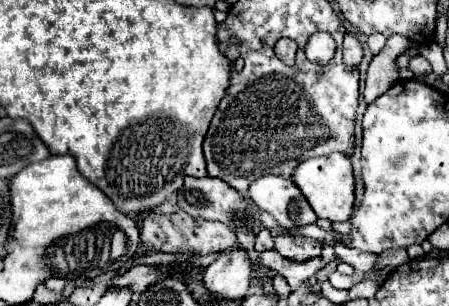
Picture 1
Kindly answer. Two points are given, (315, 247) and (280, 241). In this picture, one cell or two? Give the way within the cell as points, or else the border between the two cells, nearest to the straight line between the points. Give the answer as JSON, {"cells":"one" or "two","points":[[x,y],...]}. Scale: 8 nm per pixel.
{"cells":"one","points":[[315,251],[306,253]]}

